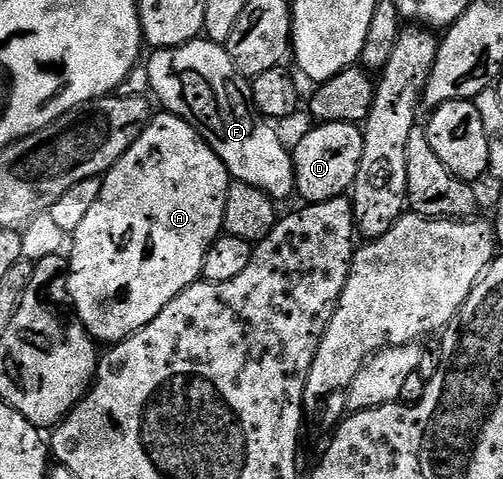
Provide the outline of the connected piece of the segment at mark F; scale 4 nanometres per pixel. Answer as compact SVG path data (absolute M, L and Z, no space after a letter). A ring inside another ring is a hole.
M200 38L190 40L180 48L161 48L150 53L151 61L147 64L147 80L155 91L162 107L172 116L179 116L202 138L211 149L221 158L227 167L227 174L232 181L257 186L264 194L276 202L287 200L296 195L295 191L295 161L292 153L279 141L275 133L276 125L262 117L253 107L249 91L248 77L242 76L222 44L214 44L212 40Z

